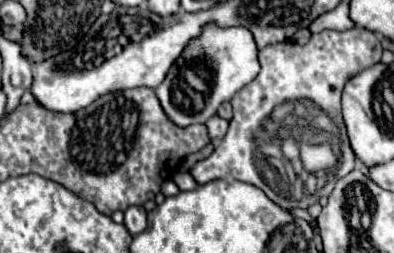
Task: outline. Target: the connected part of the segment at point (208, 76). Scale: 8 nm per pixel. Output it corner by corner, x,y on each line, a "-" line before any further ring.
210,22
202,28
200,36
188,42
180,58
172,64
164,82
156,88
156,96
174,124
204,124
210,116
216,114
224,100
230,100
234,92
252,82
258,72
258,48
252,32
244,26
222,28

